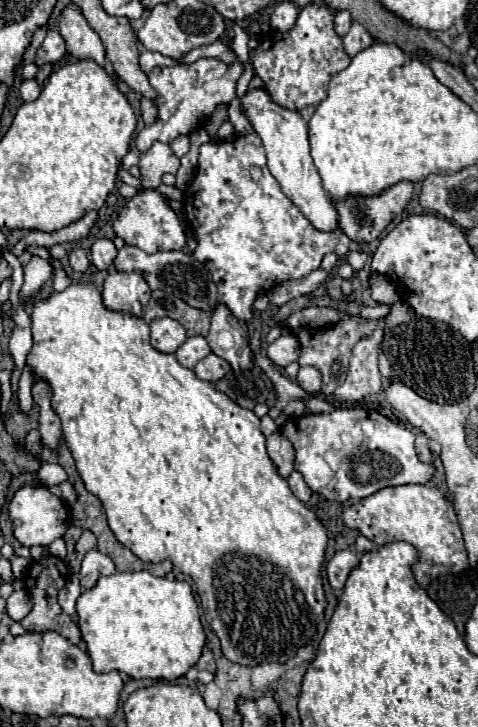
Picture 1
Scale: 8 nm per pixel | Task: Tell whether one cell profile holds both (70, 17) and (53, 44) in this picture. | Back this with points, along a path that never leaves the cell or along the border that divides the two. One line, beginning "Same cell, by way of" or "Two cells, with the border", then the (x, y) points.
Two cells, with the border (57, 27), (58, 31), (61, 33), (61, 36), (63, 37), (63, 40), (65, 40), (66, 42), (68, 54)

